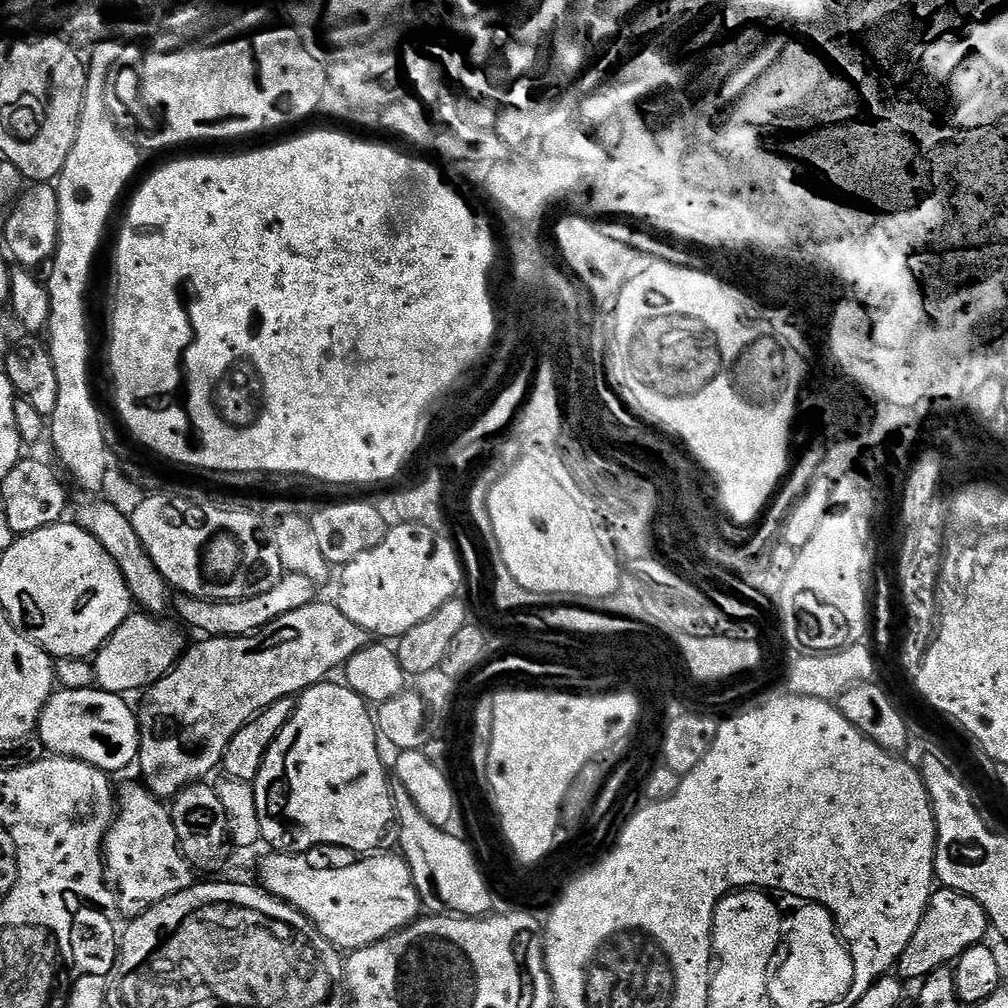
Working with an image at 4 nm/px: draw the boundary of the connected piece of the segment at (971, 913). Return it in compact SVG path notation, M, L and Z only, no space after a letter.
M937 887L926 906L922 922L918 922L918 930L914 930L914 938L910 938L910 946L906 946L906 950L900 955L899 979L904 982L923 982L934 970L955 965L956 959L966 950L981 943L987 932L990 932L987 911L978 901L966 893Z

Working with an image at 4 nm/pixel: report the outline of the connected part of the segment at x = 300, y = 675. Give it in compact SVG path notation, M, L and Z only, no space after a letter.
M313 602L302 606L302 610L294 610L290 614L286 614L282 618L278 618L274 622L270 622L265 628L261 628L259 632L251 636L214 636L211 638L201 639L201 644L196 644L187 649L176 661L175 668L172 668L163 678L151 688L143 693L144 705L138 708L138 719L140 721L140 754L138 757L138 769L144 777L142 783L153 796L157 798L175 798L187 784L194 784L208 778L212 771L221 767L224 751L228 743L234 738L234 734L238 734L238 730L242 730L242 726L250 723L257 714L266 706L270 706L274 702L278 702L287 696L295 697L304 691L305 688L313 688L318 683L327 681L332 671L339 669L347 664L348 659L354 654L358 654L358 650L367 648L370 643L370 634L366 630L362 630L362 626L358 626L358 622L350 622L350 618L346 618L346 614L342 614L342 610L335 603L320 604L321 602Z

